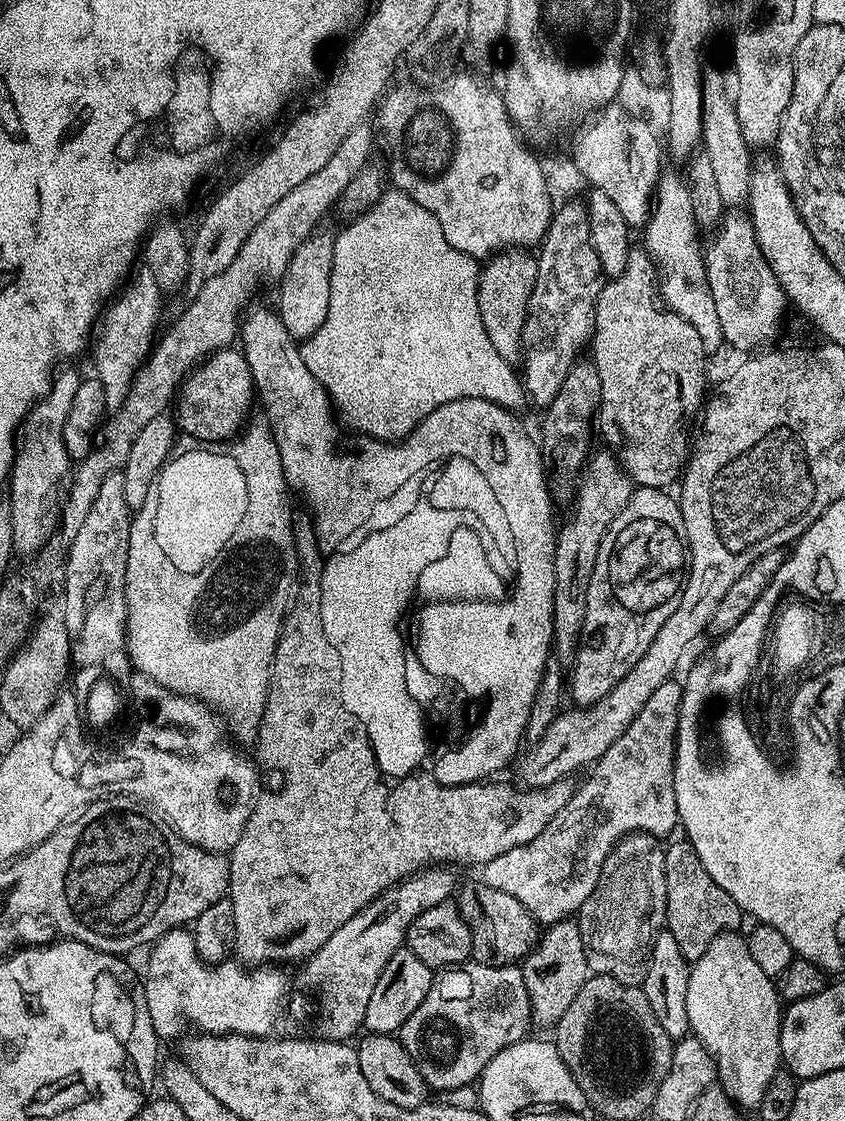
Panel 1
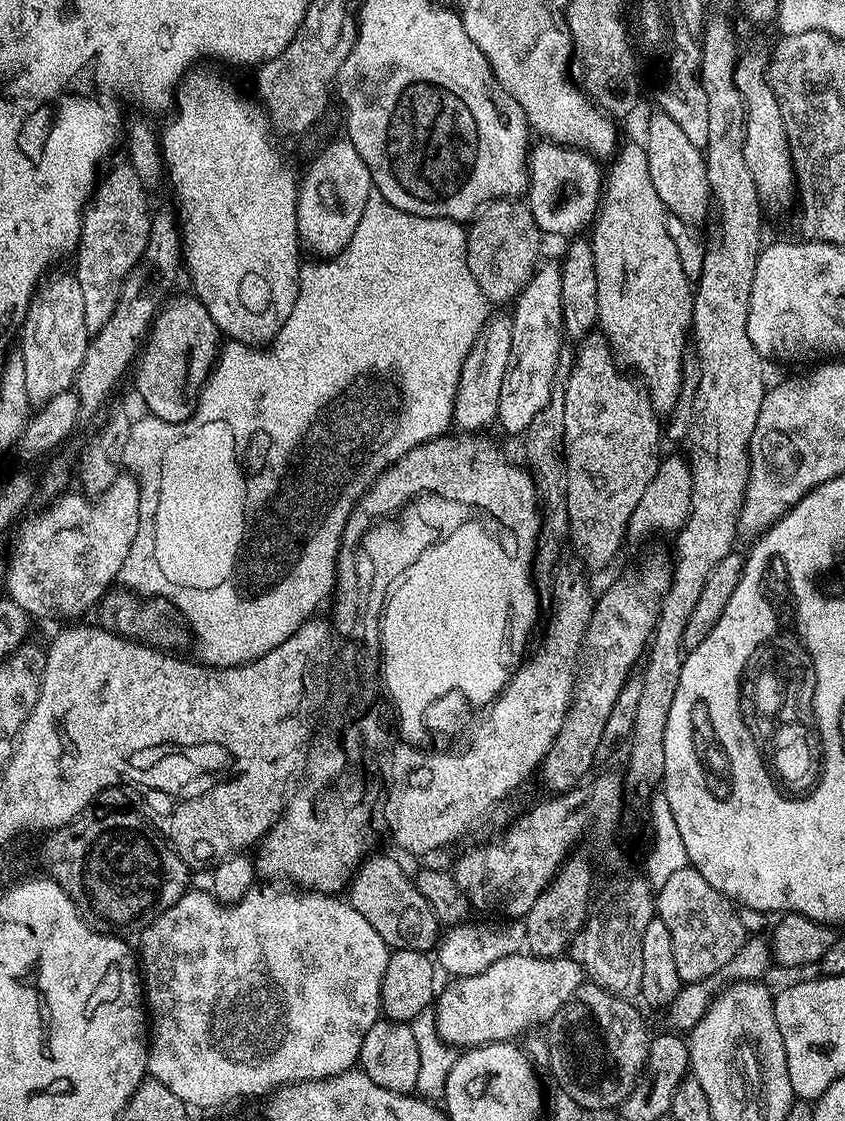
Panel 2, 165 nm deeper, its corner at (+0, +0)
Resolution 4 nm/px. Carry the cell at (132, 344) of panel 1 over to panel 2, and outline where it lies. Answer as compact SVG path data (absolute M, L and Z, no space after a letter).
M121 162L106 172L99 177L92 199L84 210L80 242L74 253L74 275L78 286L82 286L86 326L92 334L106 326L106 318L114 314L124 280L146 250L153 217L153 213L148 212L149 193L132 164Z

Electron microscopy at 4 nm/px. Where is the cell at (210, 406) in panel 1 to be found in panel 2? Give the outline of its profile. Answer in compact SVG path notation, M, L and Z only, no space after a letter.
M194 294L188 296L173 295L156 313L151 329L146 337L146 343L134 364L136 372L136 392L144 399L144 404L151 415L162 418L162 422L182 422L190 418L196 410L196 401L204 384L208 381L216 366L216 358L222 347L222 333L220 328L210 318L210 310L202 306L202 302Z

